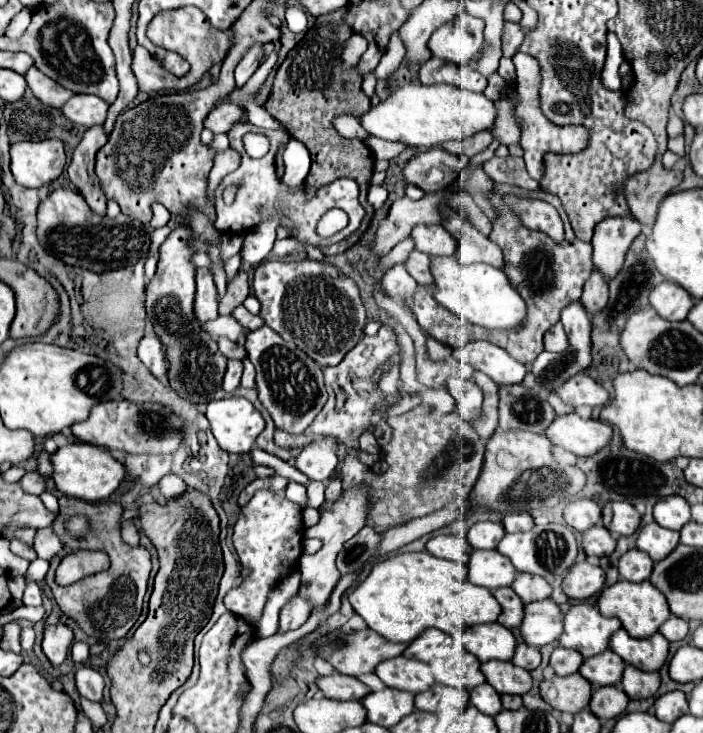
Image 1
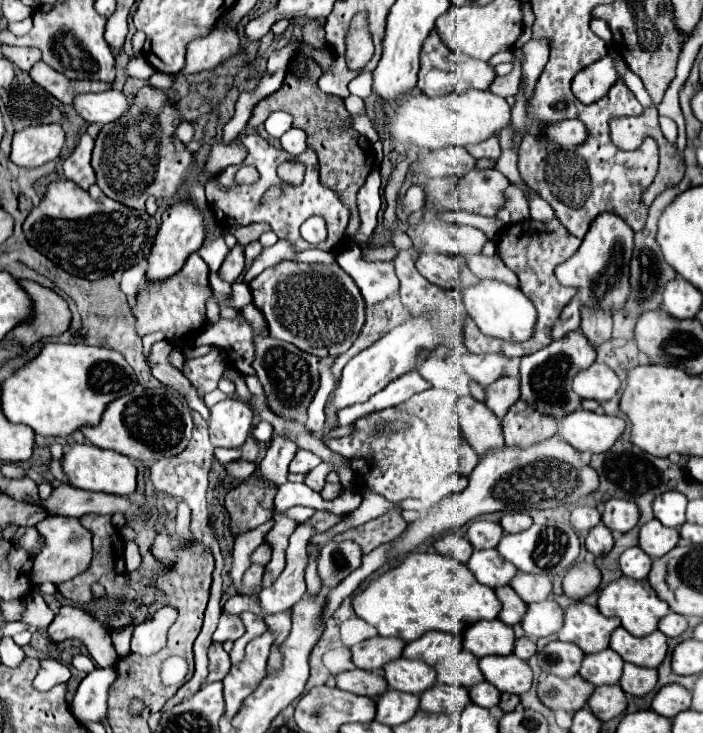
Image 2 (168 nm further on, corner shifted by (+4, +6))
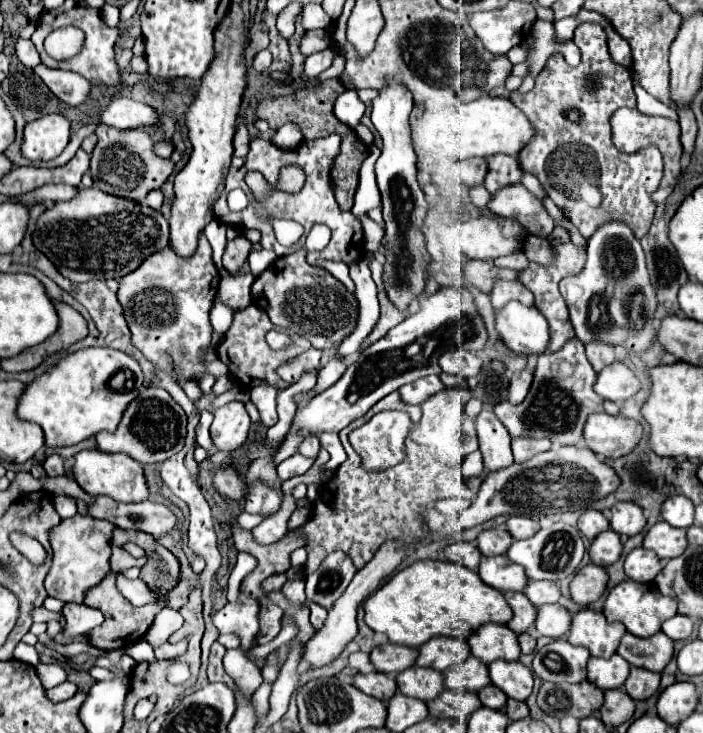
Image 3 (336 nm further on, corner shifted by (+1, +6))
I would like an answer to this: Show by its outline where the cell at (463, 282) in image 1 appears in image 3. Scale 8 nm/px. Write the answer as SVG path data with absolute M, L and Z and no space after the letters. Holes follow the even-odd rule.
M511 300L503 308L493 310L493 314L495 328L511 350L523 354L545 352L549 326L545 316L535 306L525 306L519 300Z

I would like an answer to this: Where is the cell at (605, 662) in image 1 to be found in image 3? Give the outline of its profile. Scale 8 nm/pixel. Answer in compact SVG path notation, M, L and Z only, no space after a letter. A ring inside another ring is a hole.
M619 654L611 658L589 658L587 664L587 680L591 680L601 690L621 688L629 676L629 662Z

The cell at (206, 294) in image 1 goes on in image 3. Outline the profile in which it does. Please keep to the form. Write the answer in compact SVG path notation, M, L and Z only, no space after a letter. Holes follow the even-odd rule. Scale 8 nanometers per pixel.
M203 234L199 238L197 252L189 258L175 256L171 248L149 256L135 272L121 280L121 288L117 290L135 348L139 348L149 362L173 378L183 374L199 380L203 372L209 372L215 378L229 376L227 365L220 359L211 364L203 362L203 354L212 340L209 310L213 306L217 286L219 272L211 260L211 246Z

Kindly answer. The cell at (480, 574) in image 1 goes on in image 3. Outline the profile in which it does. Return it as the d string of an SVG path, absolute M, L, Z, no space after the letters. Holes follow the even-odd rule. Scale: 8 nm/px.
M481 556L479 564L479 576L485 584L499 592L515 590L519 592L527 584L527 576L523 572L523 566L513 564L507 560L507 556Z

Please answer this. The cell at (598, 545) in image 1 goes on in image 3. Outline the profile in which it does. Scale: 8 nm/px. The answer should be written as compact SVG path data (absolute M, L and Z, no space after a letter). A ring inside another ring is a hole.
M605 530L591 542L589 556L591 556L593 564L607 566L607 564L613 564L621 556L621 550L623 550L623 546L619 542L619 534L613 530Z

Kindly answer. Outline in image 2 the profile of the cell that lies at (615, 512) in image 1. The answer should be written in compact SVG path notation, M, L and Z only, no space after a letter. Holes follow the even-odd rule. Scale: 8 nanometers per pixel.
M612 498L606 502L604 506L604 514L602 514L602 522L616 532L628 532L638 524L638 506L634 502L628 500L618 500Z

